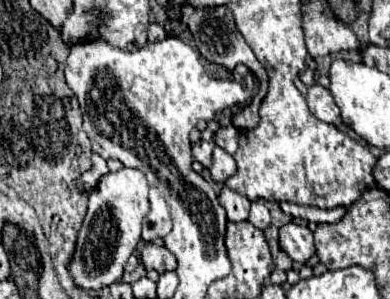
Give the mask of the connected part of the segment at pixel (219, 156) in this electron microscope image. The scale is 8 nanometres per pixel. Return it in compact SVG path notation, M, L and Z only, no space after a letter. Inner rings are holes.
M214 147L214 157L210 165L210 175L216 183L224 183L230 175L236 173L236 161L232 155L228 155L224 149Z

